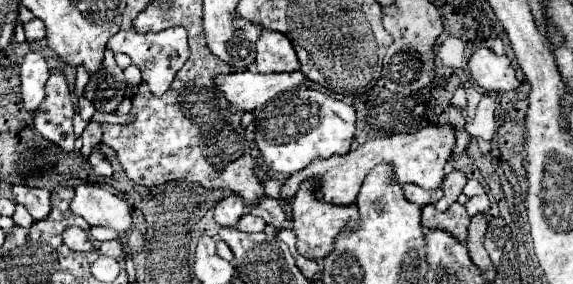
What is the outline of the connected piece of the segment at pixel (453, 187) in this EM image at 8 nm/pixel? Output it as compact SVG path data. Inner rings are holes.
M460 170L448 172L446 178L444 178L444 182L442 182L442 186L440 186L440 188L444 190L444 196L434 204L436 210L444 212L450 204L454 204L456 198L462 194L462 188L464 188L464 186L466 186L466 176L464 176L464 172L460 172Z

